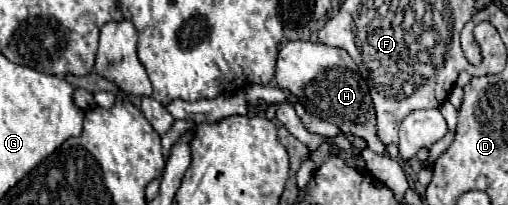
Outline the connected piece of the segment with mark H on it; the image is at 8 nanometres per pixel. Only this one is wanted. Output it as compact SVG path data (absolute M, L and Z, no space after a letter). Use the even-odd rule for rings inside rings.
M305 40L287 42L279 48L275 78L279 88L289 90L311 114L335 124L343 134L363 138L371 152L385 152L385 144L377 138L375 132L375 108L369 96L369 88L359 74L357 64L345 50Z

